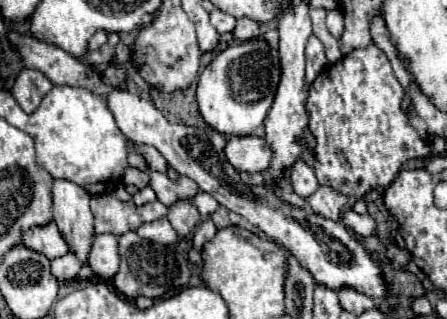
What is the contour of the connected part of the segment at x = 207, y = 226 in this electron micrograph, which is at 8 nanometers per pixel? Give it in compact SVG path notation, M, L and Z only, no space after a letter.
M212 220L200 222L198 228L194 230L194 248L202 250L202 244L206 244L206 240L212 240L214 234L216 234L216 226Z

